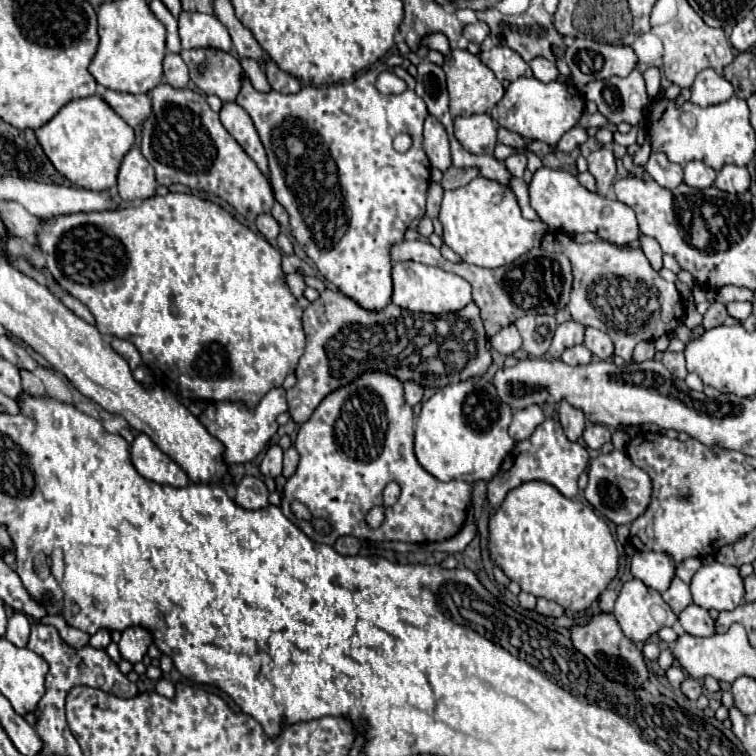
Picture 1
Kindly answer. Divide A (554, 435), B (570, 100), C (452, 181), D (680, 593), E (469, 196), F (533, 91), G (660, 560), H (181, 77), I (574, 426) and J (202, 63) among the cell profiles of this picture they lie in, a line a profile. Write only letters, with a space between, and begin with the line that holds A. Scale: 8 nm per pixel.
A
B F
C
D
E
G
H
I
J

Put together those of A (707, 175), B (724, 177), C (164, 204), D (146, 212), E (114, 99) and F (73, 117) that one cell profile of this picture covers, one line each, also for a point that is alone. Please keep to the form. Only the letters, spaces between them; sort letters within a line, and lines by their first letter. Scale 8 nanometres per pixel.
A
B
C D
E
F

